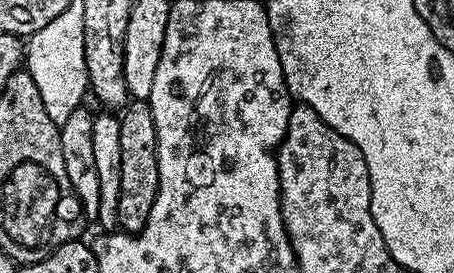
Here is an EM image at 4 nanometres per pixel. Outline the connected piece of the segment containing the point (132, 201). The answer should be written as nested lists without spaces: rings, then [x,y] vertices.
[[[129,101],[128,105],[123,107],[119,120],[122,128],[122,188],[118,196],[116,220],[123,233],[137,234],[150,216],[150,208],[154,208],[154,196],[158,192],[158,136],[154,132],[154,112],[150,112],[148,102]]]

